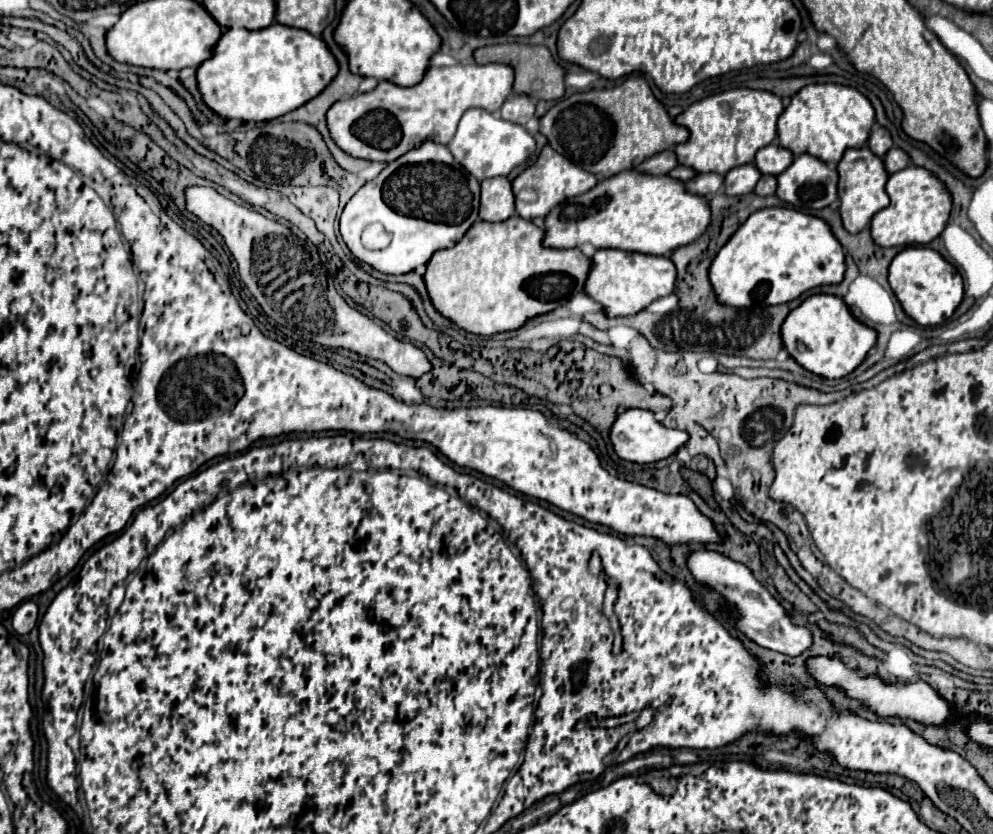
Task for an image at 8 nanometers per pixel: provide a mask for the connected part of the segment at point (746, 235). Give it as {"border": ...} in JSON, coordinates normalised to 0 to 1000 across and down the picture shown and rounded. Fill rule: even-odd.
{"border":[[[796,248],[759,253],[721,303],[713,335],[723,363],[735,368],[785,366],[826,342],[842,342],[850,332],[850,301],[834,267]]]}

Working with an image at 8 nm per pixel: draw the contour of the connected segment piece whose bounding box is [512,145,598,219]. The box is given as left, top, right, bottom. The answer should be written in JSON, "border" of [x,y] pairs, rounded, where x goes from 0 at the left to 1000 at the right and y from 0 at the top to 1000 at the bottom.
{"border":[[[548,174],[544,186],[540,188],[540,193],[536,198],[532,198],[518,217],[516,217],[516,229],[518,234],[526,227],[538,227],[542,239],[536,241],[536,243],[530,243],[530,241],[520,241],[520,255],[526,260],[526,263],[538,263],[538,260],[548,260],[556,248],[560,248],[560,243],[566,243],[568,239],[574,239],[574,236],[580,236],[580,234],[586,234],[588,229],[594,229],[598,222],[602,219],[602,215],[580,200],[578,195],[574,195],[572,191],[568,191],[568,186],[560,183],[554,174]]]}

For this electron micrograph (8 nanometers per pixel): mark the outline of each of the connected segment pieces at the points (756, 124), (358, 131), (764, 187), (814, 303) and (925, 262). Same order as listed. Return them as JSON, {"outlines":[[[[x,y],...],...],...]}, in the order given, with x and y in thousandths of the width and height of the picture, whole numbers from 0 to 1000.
{"outlines":[[[[735,107],[723,114],[715,114],[707,121],[697,124],[679,145],[695,157],[693,169],[681,174],[683,198],[695,200],[701,207],[725,207],[731,210],[737,200],[757,195],[759,183],[775,174],[781,164],[781,143],[790,126],[785,116],[773,109],[757,107]]],[[[506,76],[431,80],[425,97],[417,104],[401,104],[393,97],[383,97],[371,112],[338,121],[328,135],[328,152],[334,169],[346,183],[369,193],[393,195],[431,167],[449,174],[457,164],[467,133],[475,128],[485,128],[493,135],[504,133],[516,109],[516,95],[516,80]]],[[[767,210],[765,217],[761,219],[759,229],[763,234],[779,234],[779,229],[781,229],[781,212],[779,210]]],[[[818,354],[798,371],[788,387],[788,411],[796,428],[810,442],[830,452],[846,454],[858,447],[872,428],[876,416],[882,411],[882,397],[864,387],[854,378],[854,368],[842,354]]],[[[912,296],[908,299],[896,315],[894,325],[894,337],[896,344],[906,361],[910,375],[920,382],[924,390],[931,392],[941,392],[953,387],[961,371],[967,366],[971,344],[969,344],[969,332],[959,320],[945,301],[937,296]]]]}

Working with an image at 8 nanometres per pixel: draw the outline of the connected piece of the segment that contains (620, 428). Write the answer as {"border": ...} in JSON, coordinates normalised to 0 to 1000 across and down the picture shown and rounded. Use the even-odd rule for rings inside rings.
{"border":[[[628,490],[620,498],[620,505],[614,512],[614,529],[620,546],[628,553],[636,555],[659,555],[669,548],[675,548],[681,538],[685,538],[693,526],[691,517],[673,514],[659,502],[657,493],[651,490]]]}

